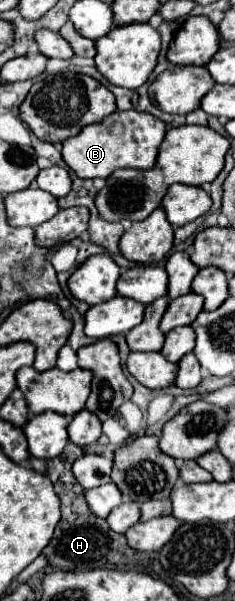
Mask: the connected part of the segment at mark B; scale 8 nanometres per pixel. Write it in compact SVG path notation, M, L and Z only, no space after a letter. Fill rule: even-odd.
M138 110L114 112L106 120L98 122L98 124L84 126L84 130L80 130L80 134L64 140L62 142L62 158L68 164L68 168L72 168L78 176L108 178L118 168L148 170L156 162L158 148L162 144L164 134L166 134L166 124L148 112L138 112ZM112 122L122 122L124 134L110 136L106 132L106 124L112 124Z

